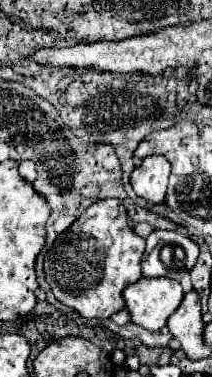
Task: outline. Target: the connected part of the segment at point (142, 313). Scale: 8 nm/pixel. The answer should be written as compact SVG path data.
M139 279L125 287L123 299L135 325L159 331L165 327L167 317L179 307L183 289L171 279Z

